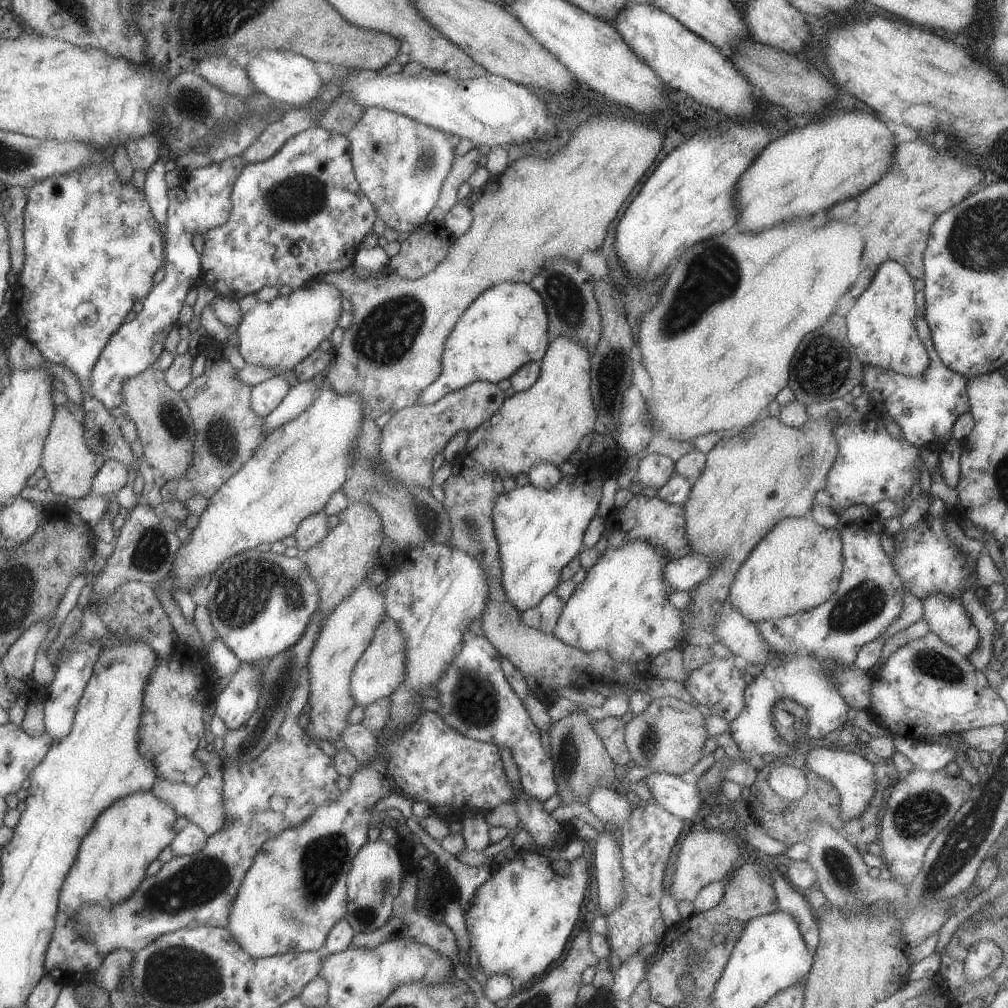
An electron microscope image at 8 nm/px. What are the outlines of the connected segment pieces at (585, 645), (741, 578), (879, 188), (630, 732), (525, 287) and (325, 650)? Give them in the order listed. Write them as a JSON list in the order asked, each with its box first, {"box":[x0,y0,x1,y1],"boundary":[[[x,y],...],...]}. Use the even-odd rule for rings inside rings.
[{"box":[551,541,682,663],"boundary":[[[631,541],[630,543],[624,543],[621,547],[611,548],[608,545],[605,549],[605,553],[599,557],[599,559],[595,562],[592,568],[586,570],[586,576],[583,581],[577,583],[575,588],[567,601],[565,602],[561,614],[558,616],[557,622],[554,624],[552,628],[551,634],[558,638],[561,642],[564,642],[566,645],[578,648],[582,651],[605,651],[615,662],[632,662],[635,663],[638,660],[652,660],[657,654],[663,652],[664,650],[669,650],[671,648],[677,648],[677,650],[681,650],[679,648],[679,644],[681,644],[681,634],[682,634],[682,620],[679,616],[679,610],[676,609],[673,604],[669,603],[667,600],[667,595],[670,594],[670,587],[663,582],[662,579],[662,568],[663,565],[669,561],[669,559],[662,551],[659,551],[655,547],[652,547],[650,543],[645,541]]]},{"box":[727,515,842,623],"boundary":[[[808,515],[780,518],[734,574],[727,606],[752,623],[811,610],[836,591],[842,570],[842,542],[835,528],[821,527]]]},{"box":[827,138,983,297],"boundary":[[[919,138],[913,142],[899,142],[893,158],[895,160],[889,166],[891,170],[887,170],[887,174],[883,174],[883,178],[879,178],[863,194],[827,210],[827,220],[843,220],[847,224],[857,220],[857,230],[863,236],[861,276],[848,290],[853,297],[858,297],[869,286],[876,268],[885,260],[899,262],[912,279],[922,279],[922,260],[931,220],[949,210],[953,204],[961,202],[983,176],[977,168],[963,164],[949,152],[935,152]]]},{"box":[624,697,709,777],"boundary":[[[675,697],[653,699],[651,704],[641,713],[629,720],[624,726],[624,741],[629,749],[631,760],[636,766],[644,766],[651,772],[657,771],[658,773],[687,777],[691,768],[697,764],[700,758],[705,756],[703,744],[709,734],[703,723],[704,716],[693,705]]]},{"box":[417,281,549,404],"boundary":[[[505,281],[484,290],[449,331],[440,358],[441,374],[421,391],[417,403],[431,404],[475,381],[497,384],[524,364],[540,361],[549,343],[547,325],[542,298],[527,283]]]},{"box":[303,578,385,742],"boundary":[[[365,578],[328,614],[310,650],[306,664],[309,681],[307,703],[310,711],[303,730],[311,739],[333,742],[339,739],[341,731],[350,725],[347,723],[347,714],[354,706],[350,691],[352,670],[361,653],[371,642],[374,628],[385,615],[382,592],[377,592],[376,587],[367,586],[367,579]]]}]

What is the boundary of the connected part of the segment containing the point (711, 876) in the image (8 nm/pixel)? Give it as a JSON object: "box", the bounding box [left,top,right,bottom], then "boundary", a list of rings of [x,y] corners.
{"box":[666,826,739,903],"boundary":[[[704,826],[692,829],[681,840],[681,848],[677,853],[672,881],[666,894],[669,894],[677,903],[693,902],[701,888],[709,883],[723,880],[723,876],[733,870],[736,861],[739,860],[736,837],[735,833],[729,834],[719,830],[708,832]]]}

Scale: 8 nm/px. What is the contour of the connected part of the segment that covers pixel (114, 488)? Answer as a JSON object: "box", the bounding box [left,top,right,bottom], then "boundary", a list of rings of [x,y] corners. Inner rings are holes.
{"box":[90,459,127,496],"boundary":[[[104,459],[104,463],[93,475],[90,495],[114,496],[127,482],[127,468],[115,459]]]}

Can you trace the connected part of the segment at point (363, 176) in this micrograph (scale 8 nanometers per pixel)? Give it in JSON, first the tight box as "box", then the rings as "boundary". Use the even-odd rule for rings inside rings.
{"box":[345,106,456,237],"boundary":[[[372,106],[364,110],[345,138],[350,144],[353,172],[359,188],[374,206],[376,216],[383,220],[385,226],[404,237],[427,222],[427,213],[435,206],[442,182],[456,156],[449,135],[441,129],[414,121],[404,114]]]}

